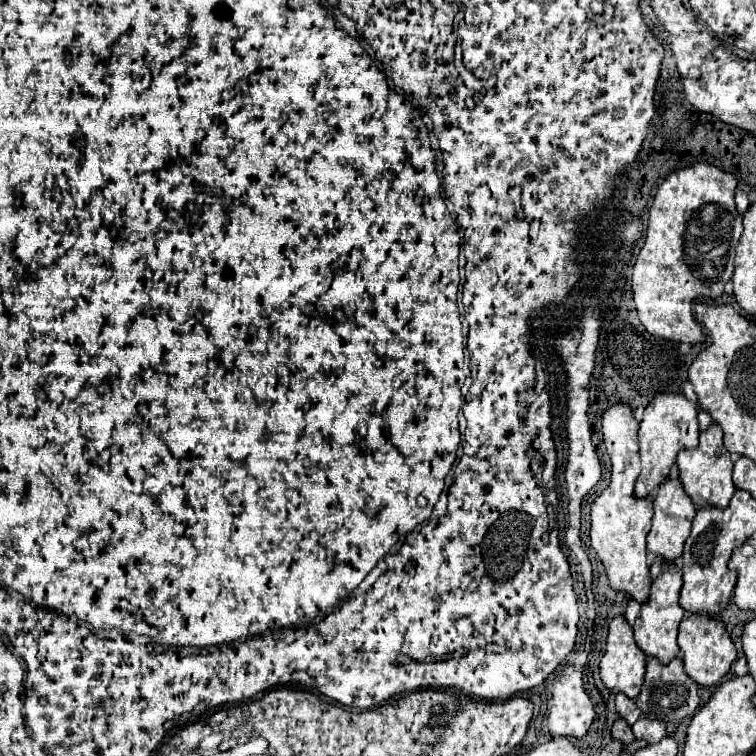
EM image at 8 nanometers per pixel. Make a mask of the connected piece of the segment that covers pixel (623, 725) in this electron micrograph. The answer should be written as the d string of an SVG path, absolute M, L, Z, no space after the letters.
M616 719L614 727L612 727L612 737L618 739L622 745L628 745L634 741L634 733L630 729L630 725L624 719Z

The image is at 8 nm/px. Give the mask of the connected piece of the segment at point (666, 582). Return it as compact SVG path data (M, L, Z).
M654 557L652 565L650 565L650 577L652 577L650 599L648 599L648 603L642 605L640 617L632 625L634 627L634 639L646 657L654 657L666 665L674 657L678 657L676 637L678 637L678 625L684 617L684 609L678 607L678 593L682 587L682 571L674 561Z

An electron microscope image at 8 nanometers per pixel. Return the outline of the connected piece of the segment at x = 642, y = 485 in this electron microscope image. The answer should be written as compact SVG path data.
M660 393L658 397L648 403L644 409L644 419L638 429L638 443L640 443L640 459L642 459L642 473L636 481L634 495L636 497L650 497L652 491L668 479L676 455L680 449L694 449L698 447L698 411L692 401L688 401L680 393Z

